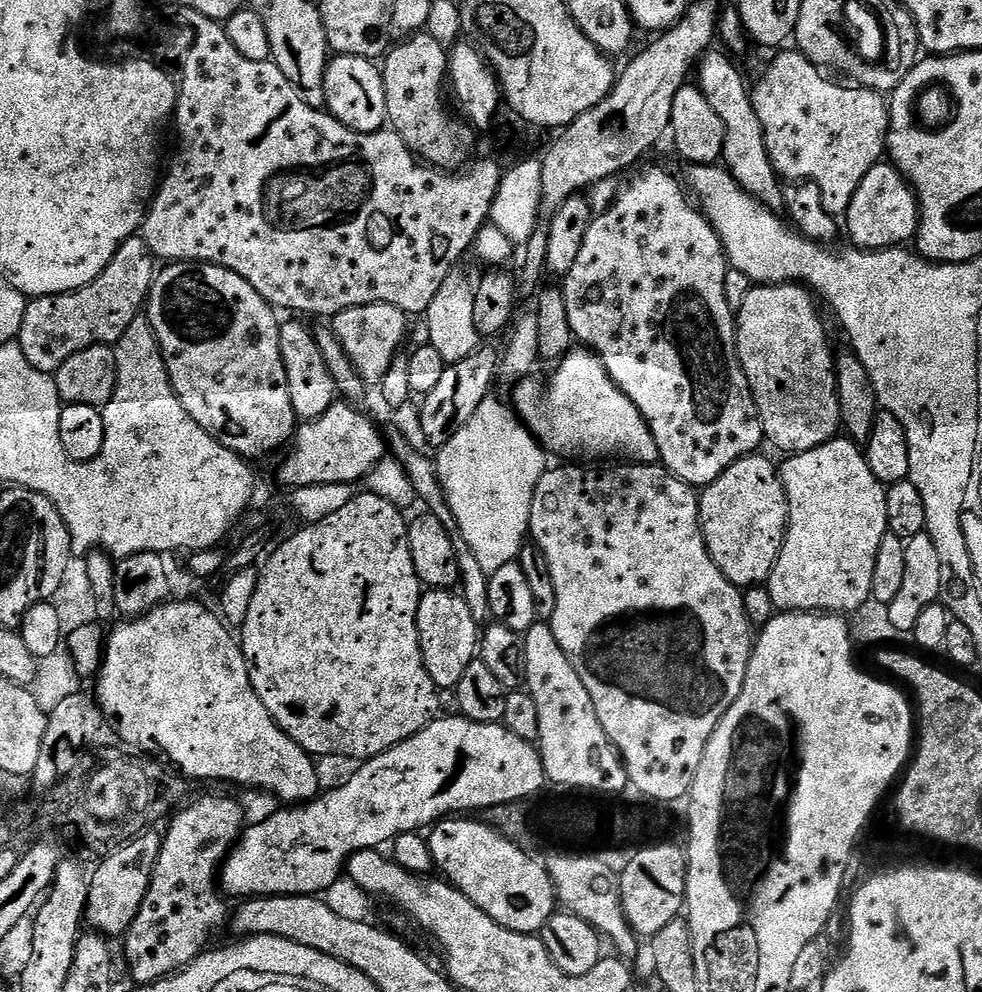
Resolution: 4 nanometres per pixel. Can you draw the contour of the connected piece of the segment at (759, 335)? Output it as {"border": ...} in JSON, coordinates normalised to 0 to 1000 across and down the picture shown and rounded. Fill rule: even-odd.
{"border":[[[811,284],[766,288],[763,291],[749,315],[749,352],[766,400],[772,409],[779,445],[795,452],[798,458],[810,458],[829,454],[852,443],[857,432],[851,392],[851,359],[843,344],[843,335],[839,332],[839,323],[831,311],[832,299]]]}

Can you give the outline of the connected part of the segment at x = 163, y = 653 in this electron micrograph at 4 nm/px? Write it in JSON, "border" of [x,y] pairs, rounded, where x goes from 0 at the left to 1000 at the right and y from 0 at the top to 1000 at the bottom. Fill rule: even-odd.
{"border":[[[179,605],[162,609],[157,615],[153,615],[147,621],[127,624],[126,629],[119,631],[115,637],[111,636],[106,650],[105,669],[97,686],[98,696],[96,703],[102,711],[105,721],[112,727],[118,726],[118,734],[122,737],[122,742],[130,750],[140,750],[143,754],[151,754],[155,746],[184,774],[182,777],[188,783],[197,782],[200,786],[233,786],[236,790],[249,790],[253,794],[266,794],[269,798],[278,798],[283,805],[289,806],[293,813],[309,813],[327,801],[326,782],[322,779],[323,767],[315,759],[310,757],[303,748],[295,745],[286,734],[275,724],[275,716],[267,712],[267,704],[259,696],[255,688],[255,675],[251,671],[248,656],[244,653],[243,644],[234,636],[231,629],[219,616],[216,617],[208,609],[203,609],[200,605]]]}

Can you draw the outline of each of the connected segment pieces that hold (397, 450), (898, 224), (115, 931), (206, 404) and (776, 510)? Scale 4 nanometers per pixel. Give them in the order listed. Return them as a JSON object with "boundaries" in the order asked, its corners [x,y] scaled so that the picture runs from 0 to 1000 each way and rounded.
{"boundaries":[[[[401,438],[396,439],[395,452],[398,459],[403,464],[409,466],[410,473],[413,474],[418,486],[422,490],[425,503],[436,510],[435,515],[442,521],[446,522],[450,530],[454,531],[454,536],[458,539],[458,544],[462,549],[463,561],[466,563],[467,579],[468,579],[468,598],[473,602],[473,606],[479,613],[479,619],[482,619],[483,625],[487,631],[492,630],[499,621],[498,615],[498,593],[497,593],[497,578],[491,575],[487,565],[484,563],[479,550],[466,534],[465,524],[461,520],[461,516],[457,512],[457,508],[452,500],[452,491],[450,491],[448,483],[445,480],[445,472],[443,465],[424,453],[415,446],[414,442]]],[[[907,163],[891,165],[878,179],[862,215],[862,238],[871,249],[881,254],[896,254],[899,250],[924,247],[937,226],[937,206],[928,185]]],[[[147,838],[101,868],[102,876],[92,883],[88,916],[89,930],[94,930],[99,941],[110,946],[122,946],[129,940],[132,929],[136,929],[145,913],[145,905],[149,905],[149,897],[155,888],[155,878],[163,860],[164,846],[162,838]]],[[[172,265],[162,271],[159,281],[155,284],[155,292],[151,295],[149,322],[153,325],[159,343],[163,347],[163,356],[167,362],[171,380],[185,405],[185,409],[189,409],[189,417],[193,417],[193,421],[198,421],[198,425],[202,425],[202,429],[206,429],[206,433],[210,433],[210,438],[214,438],[214,442],[218,442],[223,448],[233,452],[235,456],[241,456],[242,459],[249,462],[269,460],[272,456],[283,455],[284,452],[290,451],[289,453],[292,453],[298,447],[303,430],[299,405],[295,405],[295,389],[291,385],[291,373],[287,365],[287,353],[285,352],[286,324],[281,323],[280,318],[282,319],[282,316],[277,307],[269,303],[267,296],[263,296],[263,292],[259,292],[259,288],[255,288],[255,284],[251,284],[251,280],[238,276],[238,272],[228,270],[225,266]]],[[[774,459],[757,460],[712,497],[713,533],[723,563],[727,563],[737,582],[755,594],[774,591],[781,586],[792,567],[802,537],[802,503],[798,488],[794,484],[791,469],[786,469],[780,461]]]]}

